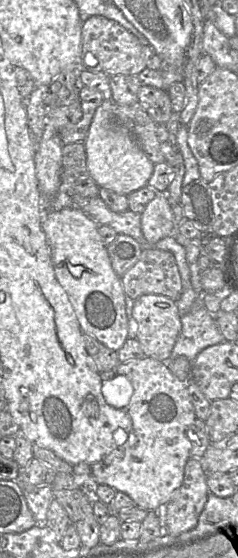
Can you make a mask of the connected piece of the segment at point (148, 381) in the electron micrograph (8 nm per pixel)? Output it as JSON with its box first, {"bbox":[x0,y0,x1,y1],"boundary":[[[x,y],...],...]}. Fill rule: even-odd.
{"bbox":[95,357,197,511],"boundary":[[[148,357],[119,363],[115,372],[118,376],[126,377],[133,388],[133,395],[126,406],[132,420],[132,429],[126,443],[118,446],[124,451],[123,457],[115,459],[109,466],[103,465],[103,471],[95,478],[95,482],[125,493],[140,509],[157,511],[165,507],[173,493],[182,485],[184,468],[190,458],[192,443],[187,437],[187,431],[193,427],[197,417],[188,393],[188,382],[182,382],[173,375],[168,362],[162,363]]]}

